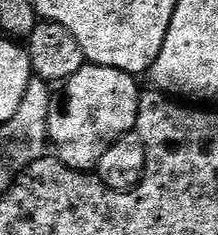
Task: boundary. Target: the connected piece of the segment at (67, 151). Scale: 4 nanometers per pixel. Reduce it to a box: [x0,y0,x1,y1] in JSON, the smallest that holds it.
[49,63,139,174]

